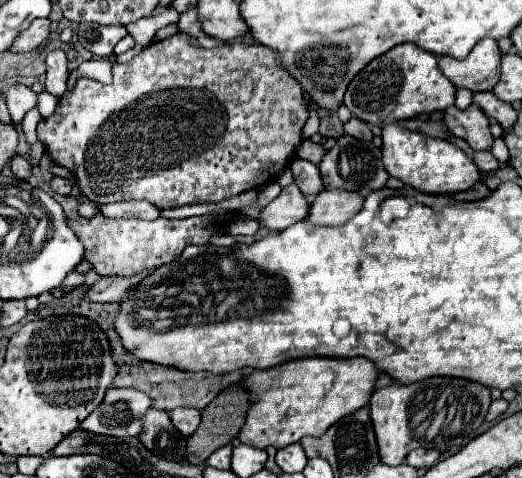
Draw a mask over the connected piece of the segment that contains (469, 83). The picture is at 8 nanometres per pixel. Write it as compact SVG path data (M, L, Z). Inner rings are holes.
M480 40L464 60L442 56L438 66L442 74L456 86L472 92L492 90L500 78L500 50L496 40Z

